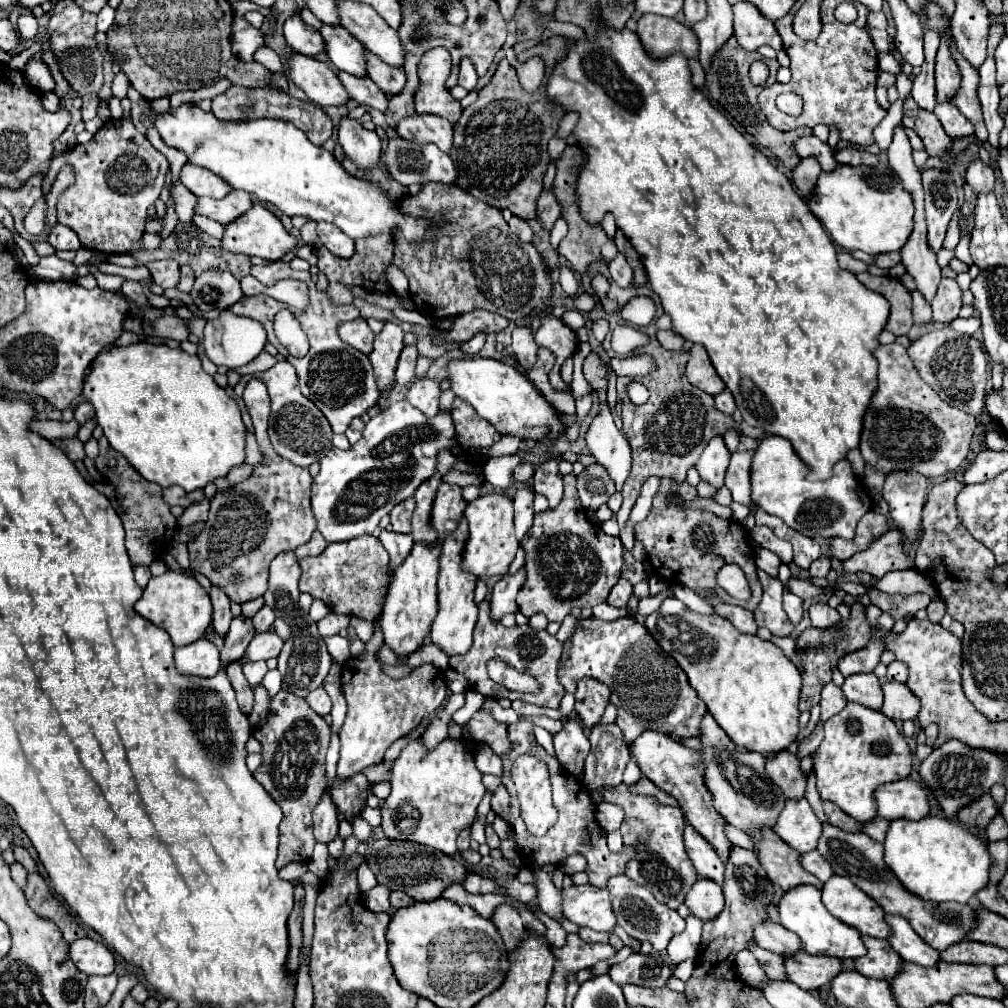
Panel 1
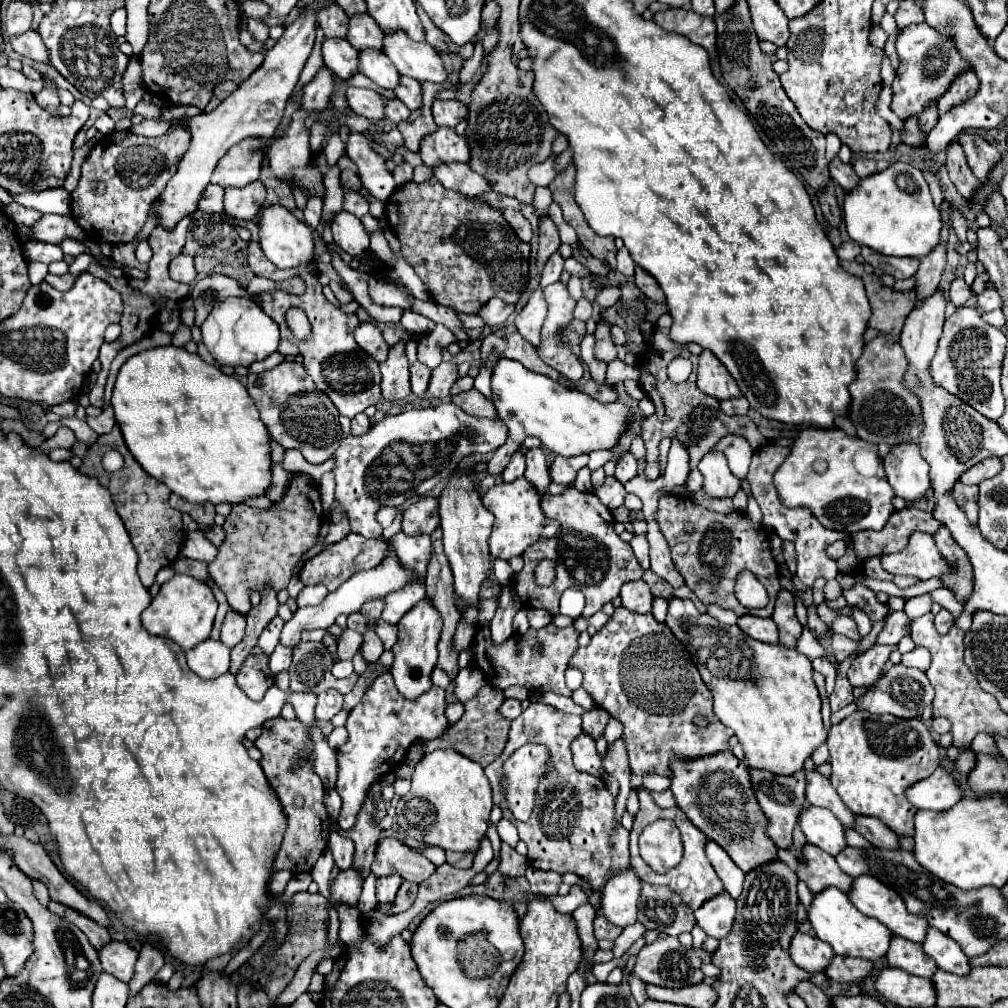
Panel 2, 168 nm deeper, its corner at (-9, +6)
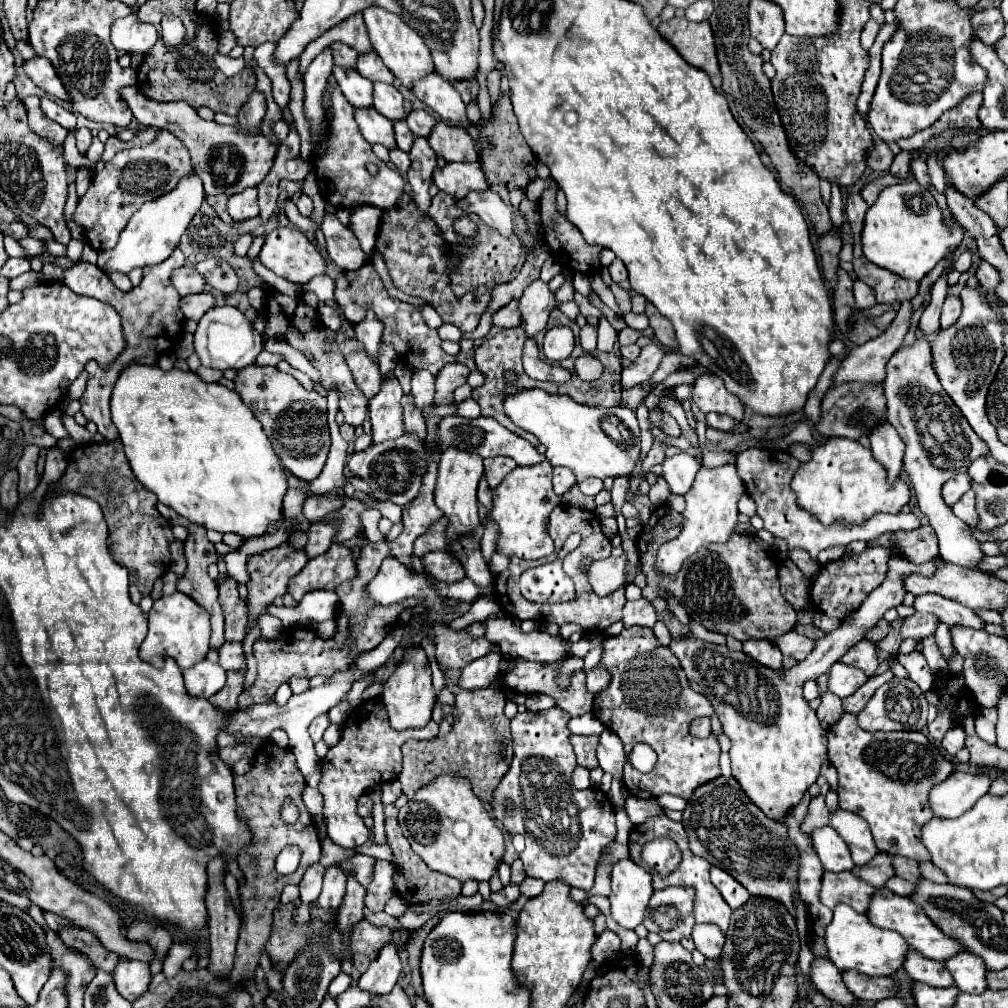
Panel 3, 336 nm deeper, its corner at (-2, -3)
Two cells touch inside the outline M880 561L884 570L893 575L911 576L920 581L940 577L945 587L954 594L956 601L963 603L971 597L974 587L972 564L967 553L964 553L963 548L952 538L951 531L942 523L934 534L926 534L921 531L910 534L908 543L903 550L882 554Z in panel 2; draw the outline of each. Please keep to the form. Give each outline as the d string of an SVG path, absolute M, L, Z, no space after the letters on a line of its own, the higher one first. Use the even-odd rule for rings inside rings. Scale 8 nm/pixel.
M942 523L932 537L937 550L950 567L950 571L940 575L941 582L951 590L956 601L962 603L968 601L974 587L974 573L967 553L964 553L963 548L952 538L951 531Z
M921 531L910 534L908 543L900 552L880 555L880 561L887 573L911 576L920 581L938 578L950 571L932 534Z

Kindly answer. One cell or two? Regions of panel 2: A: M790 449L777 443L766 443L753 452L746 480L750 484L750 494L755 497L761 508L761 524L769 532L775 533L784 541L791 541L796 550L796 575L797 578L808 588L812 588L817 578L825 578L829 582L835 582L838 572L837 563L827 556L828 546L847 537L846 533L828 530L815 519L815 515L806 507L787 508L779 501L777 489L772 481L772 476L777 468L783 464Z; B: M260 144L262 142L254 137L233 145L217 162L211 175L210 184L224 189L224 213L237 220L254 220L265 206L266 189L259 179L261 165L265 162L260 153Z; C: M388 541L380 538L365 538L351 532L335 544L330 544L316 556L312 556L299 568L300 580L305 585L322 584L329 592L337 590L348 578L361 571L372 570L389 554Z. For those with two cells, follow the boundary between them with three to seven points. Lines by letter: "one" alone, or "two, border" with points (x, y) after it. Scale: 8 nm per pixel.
A: one
B: two, border (258, 179), (241, 187), (230, 186), (224, 189)
C: one

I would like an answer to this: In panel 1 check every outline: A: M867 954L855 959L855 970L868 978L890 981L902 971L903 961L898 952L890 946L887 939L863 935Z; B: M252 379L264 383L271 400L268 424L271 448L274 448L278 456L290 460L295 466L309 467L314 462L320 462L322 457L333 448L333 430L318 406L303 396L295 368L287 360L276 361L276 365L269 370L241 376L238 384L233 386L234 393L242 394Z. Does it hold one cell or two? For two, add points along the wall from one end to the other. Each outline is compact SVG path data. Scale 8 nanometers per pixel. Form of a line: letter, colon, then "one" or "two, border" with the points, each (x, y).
A: one
B: one

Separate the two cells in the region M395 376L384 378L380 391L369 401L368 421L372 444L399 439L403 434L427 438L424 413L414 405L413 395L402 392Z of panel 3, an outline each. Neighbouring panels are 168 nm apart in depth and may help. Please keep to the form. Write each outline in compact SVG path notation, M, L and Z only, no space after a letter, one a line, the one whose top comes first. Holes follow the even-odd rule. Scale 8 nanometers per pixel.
M395 376L384 378L380 387L380 391L369 401L368 421L371 424L372 444L383 443L383 441L391 441L399 439L403 435L403 410L401 399L404 395L402 387L400 387L398 379Z
M403 395L401 399L403 410L403 434L419 436L420 440L427 438L424 413L414 405L413 395Z

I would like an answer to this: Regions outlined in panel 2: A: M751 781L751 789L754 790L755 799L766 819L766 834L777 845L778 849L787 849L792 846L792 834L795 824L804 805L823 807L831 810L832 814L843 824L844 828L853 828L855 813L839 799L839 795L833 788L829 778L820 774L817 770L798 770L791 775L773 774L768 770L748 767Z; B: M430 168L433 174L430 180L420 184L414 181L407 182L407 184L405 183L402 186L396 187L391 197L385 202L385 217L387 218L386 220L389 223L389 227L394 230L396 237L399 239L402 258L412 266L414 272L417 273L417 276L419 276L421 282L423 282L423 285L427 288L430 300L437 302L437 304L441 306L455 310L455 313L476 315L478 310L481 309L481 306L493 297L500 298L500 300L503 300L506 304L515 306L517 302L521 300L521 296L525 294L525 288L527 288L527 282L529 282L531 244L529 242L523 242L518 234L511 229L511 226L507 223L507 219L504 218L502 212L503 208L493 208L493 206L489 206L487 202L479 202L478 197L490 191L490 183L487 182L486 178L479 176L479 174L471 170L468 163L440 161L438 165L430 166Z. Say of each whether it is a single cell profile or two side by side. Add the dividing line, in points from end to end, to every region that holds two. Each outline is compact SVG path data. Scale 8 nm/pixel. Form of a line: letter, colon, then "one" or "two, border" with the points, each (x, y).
A: two, border (804, 770), (804, 797), (807, 803)
B: two, border (432, 177), (448, 189), (477, 198)

